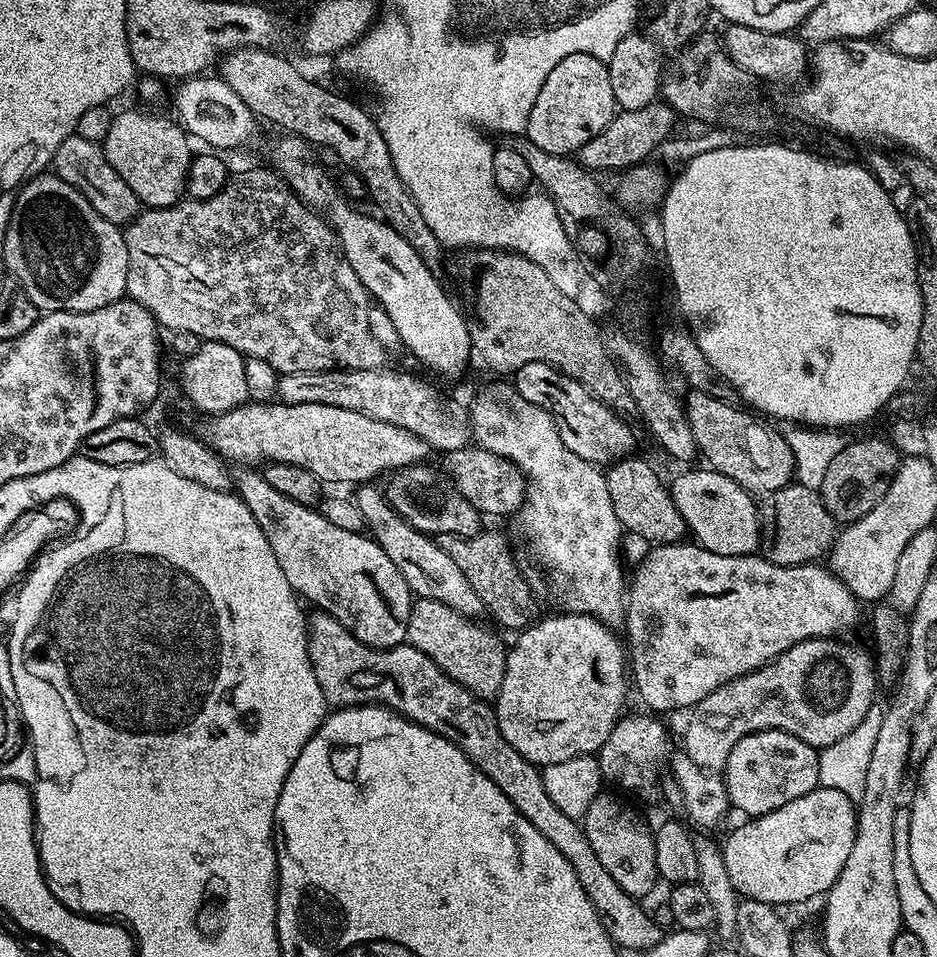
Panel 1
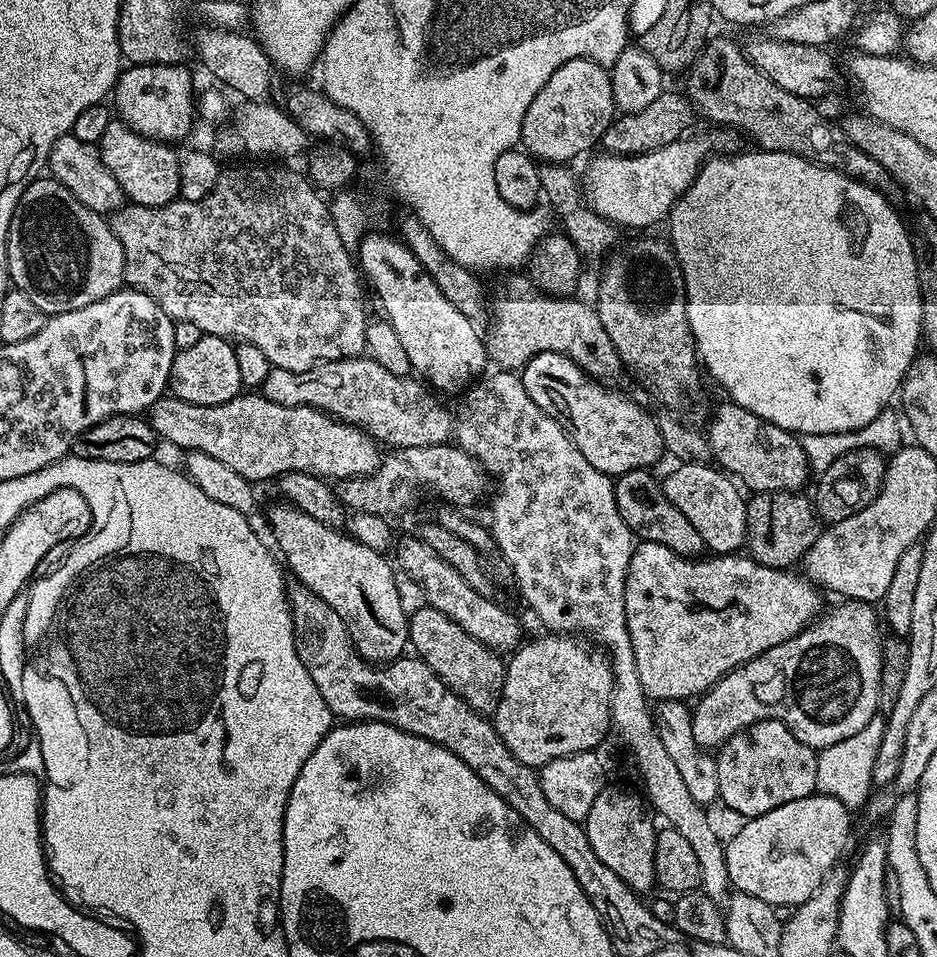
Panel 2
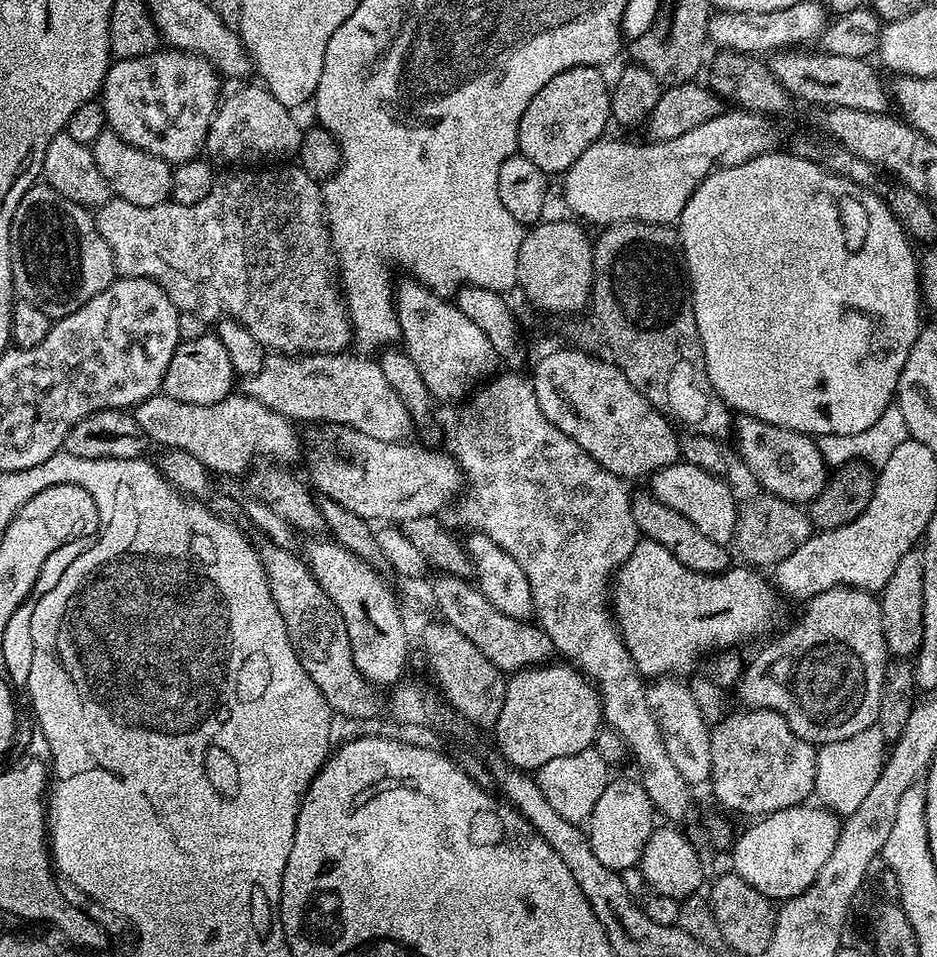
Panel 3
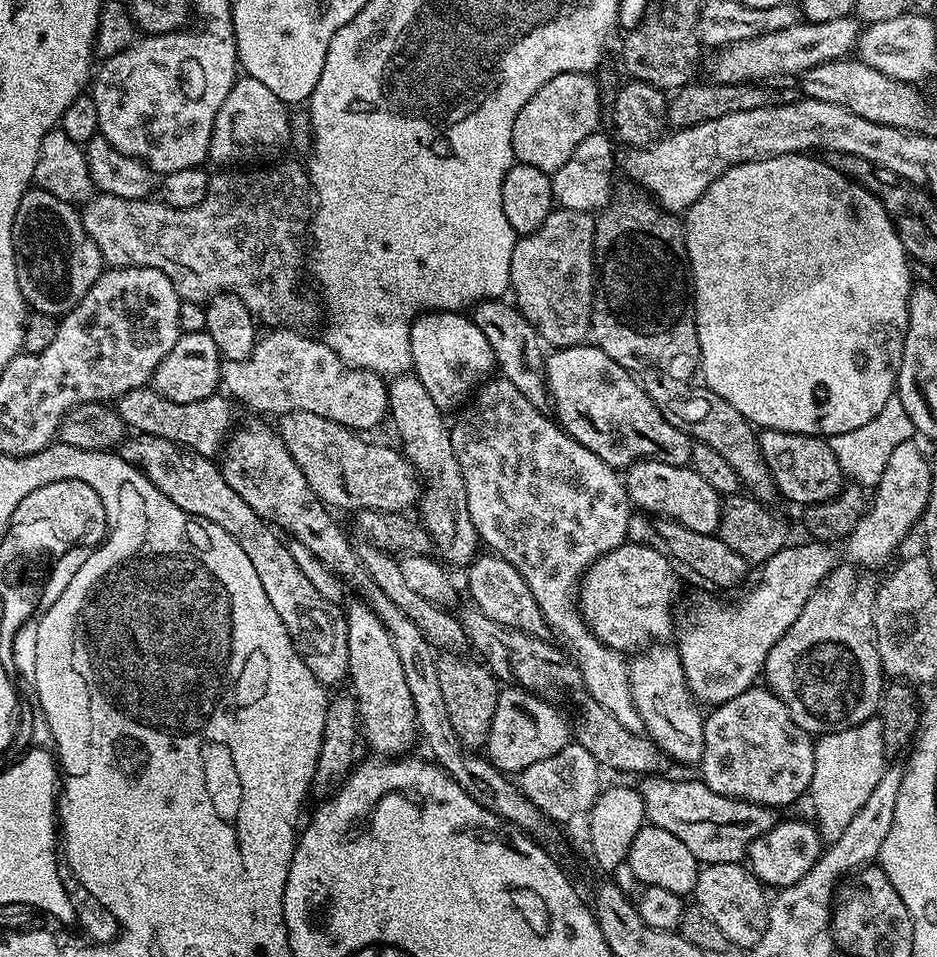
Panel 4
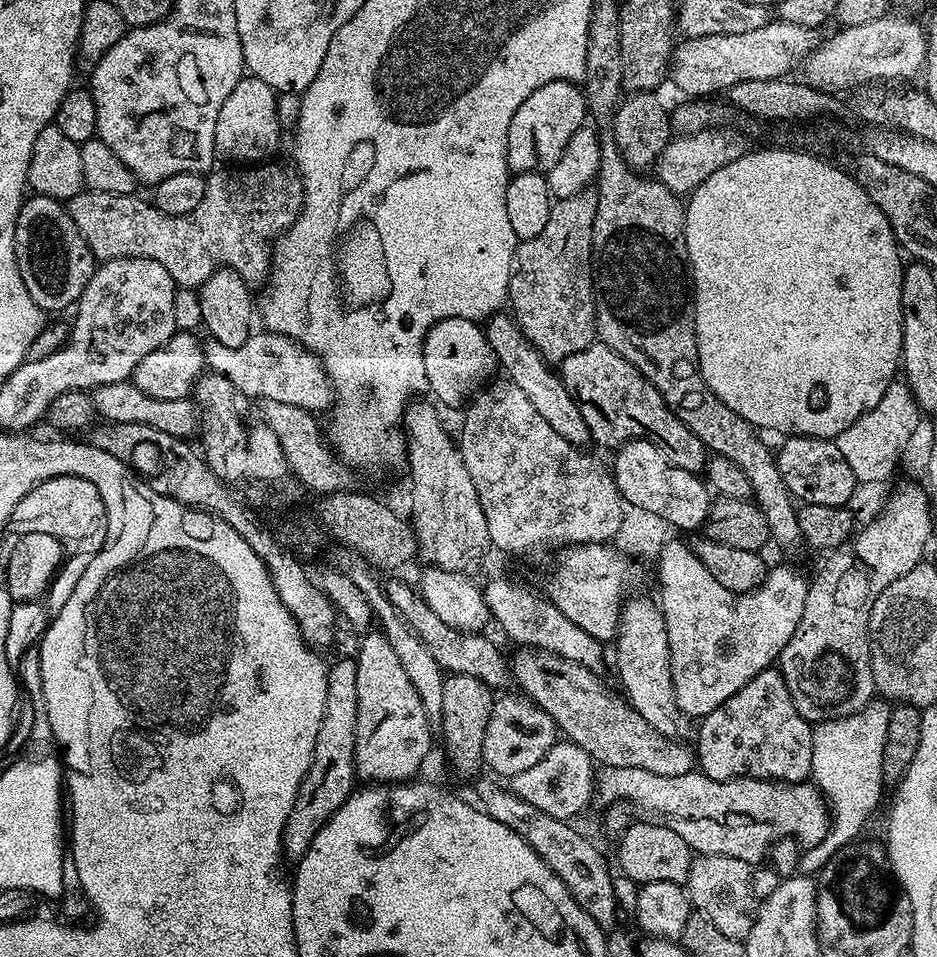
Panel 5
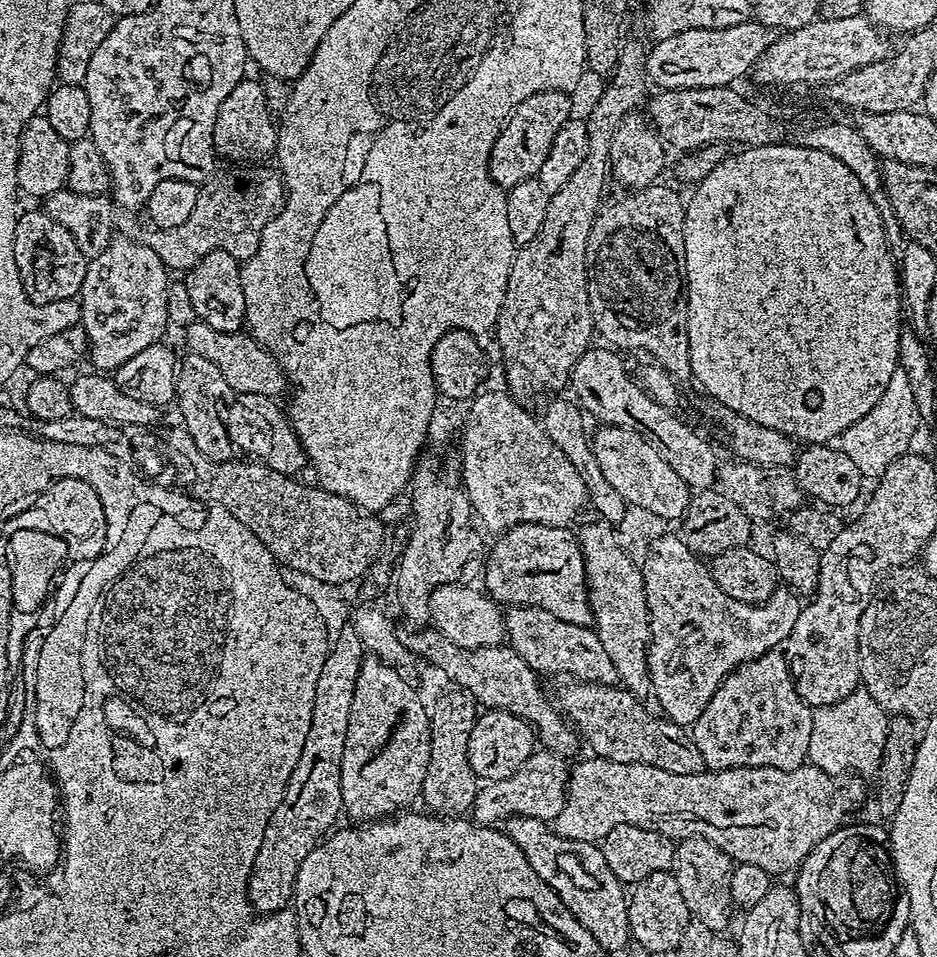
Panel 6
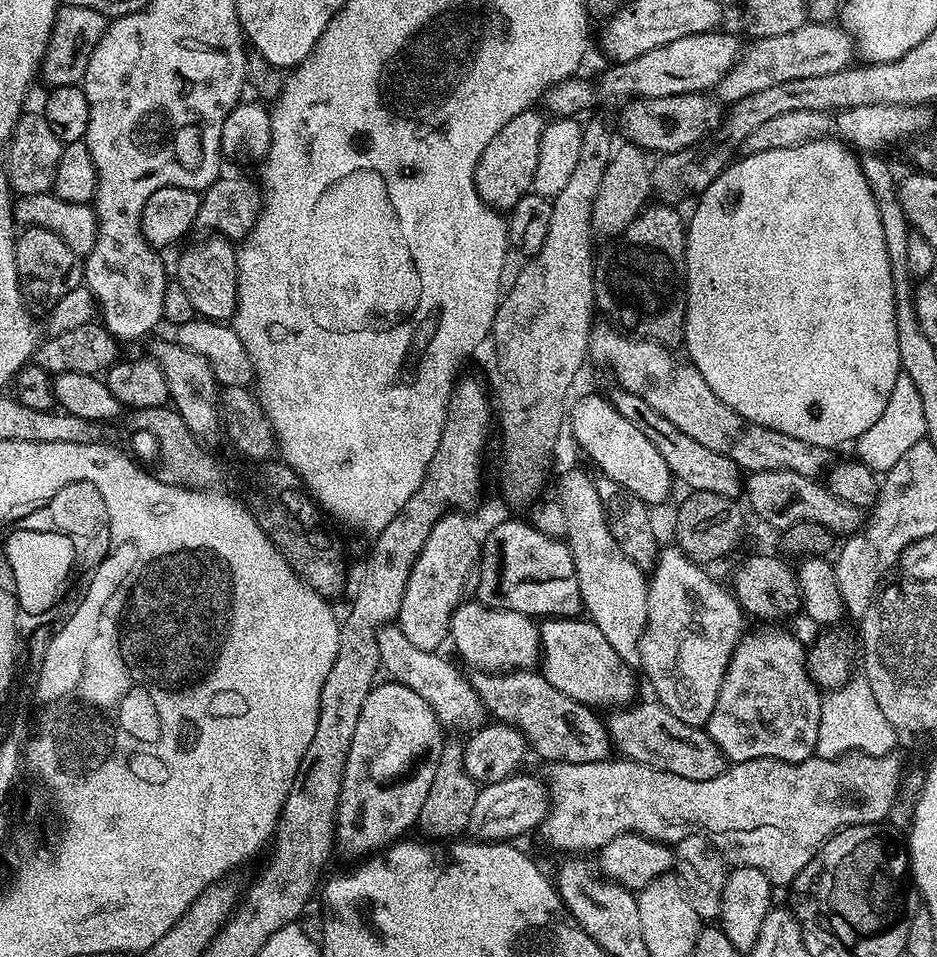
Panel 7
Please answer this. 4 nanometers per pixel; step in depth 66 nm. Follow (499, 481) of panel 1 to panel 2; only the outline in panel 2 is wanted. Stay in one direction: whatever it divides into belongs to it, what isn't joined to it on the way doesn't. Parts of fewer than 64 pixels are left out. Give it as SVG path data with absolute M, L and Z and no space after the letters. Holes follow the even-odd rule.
M455 443L398 448L392 455L396 456L383 457L380 468L372 476L358 476L354 480L343 481L342 500L349 509L388 518L391 517L391 512L400 512L403 508L410 507L419 498L420 492L427 488L434 495L441 496L447 505L460 510L468 510L464 508L478 503L484 495L489 495L488 471Z

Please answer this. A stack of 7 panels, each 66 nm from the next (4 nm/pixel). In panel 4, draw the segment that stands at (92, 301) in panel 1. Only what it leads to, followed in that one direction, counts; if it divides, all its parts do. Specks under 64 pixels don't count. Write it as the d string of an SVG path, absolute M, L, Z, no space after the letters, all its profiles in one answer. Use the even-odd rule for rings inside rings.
M35 186L29 187L22 202L18 202L18 214L14 214L12 223L12 245L25 305L55 318L78 306L86 298L86 290L94 286L106 268L94 238L82 226L77 205L62 202L62 198Z

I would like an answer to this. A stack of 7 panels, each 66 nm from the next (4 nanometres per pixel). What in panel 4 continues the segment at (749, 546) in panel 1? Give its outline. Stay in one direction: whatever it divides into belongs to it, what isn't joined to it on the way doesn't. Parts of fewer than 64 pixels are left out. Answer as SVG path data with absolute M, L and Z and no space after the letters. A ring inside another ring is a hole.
M635 460L629 464L622 479L628 498L637 509L653 512L653 517L682 522L698 534L716 534L720 531L722 497L708 485L691 466L670 466L657 460Z

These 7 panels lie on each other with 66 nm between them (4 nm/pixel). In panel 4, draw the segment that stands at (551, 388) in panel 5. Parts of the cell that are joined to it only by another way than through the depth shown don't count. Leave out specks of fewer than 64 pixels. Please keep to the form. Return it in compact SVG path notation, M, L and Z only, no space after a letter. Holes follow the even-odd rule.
M504 298L481 300L471 309L471 320L482 330L482 334L490 342L499 375L505 380L514 382L514 386L518 386L518 390L522 390L522 394L535 408L547 409L550 397L544 379L546 356L545 353L540 353L540 335L536 332L536 327L521 314L515 303L508 301L507 304L506 301L507 299Z

